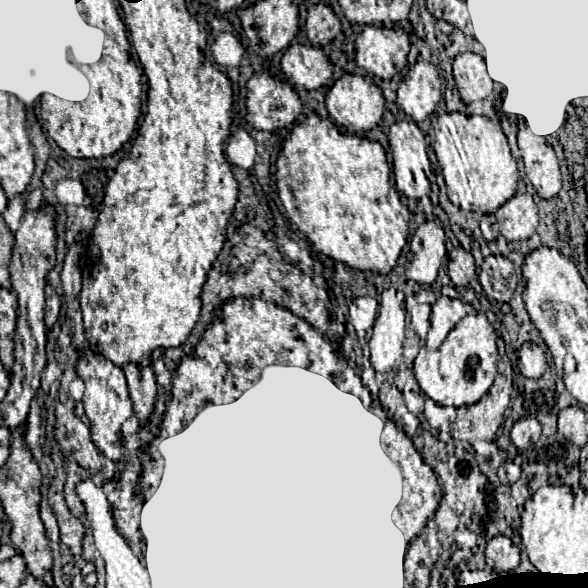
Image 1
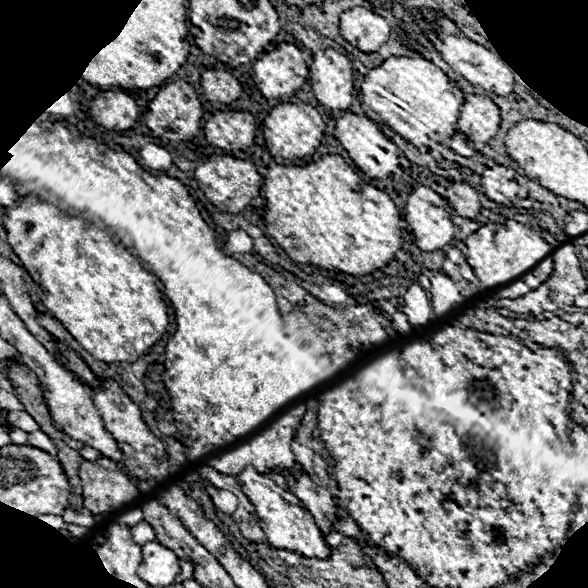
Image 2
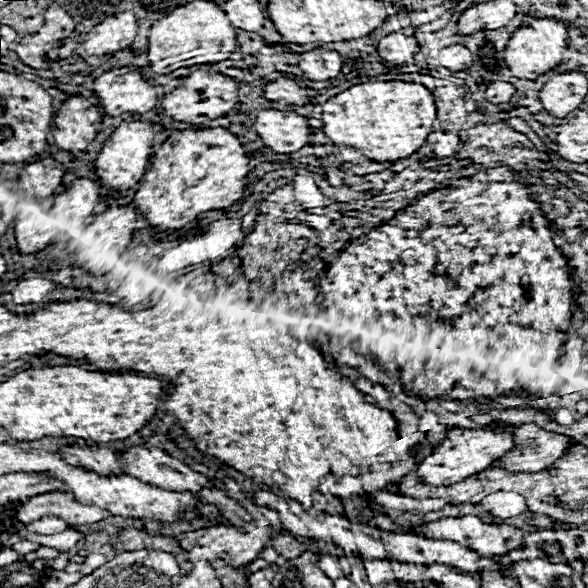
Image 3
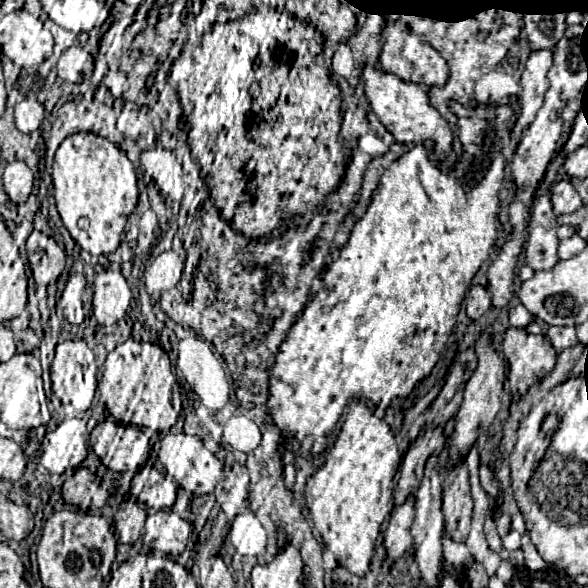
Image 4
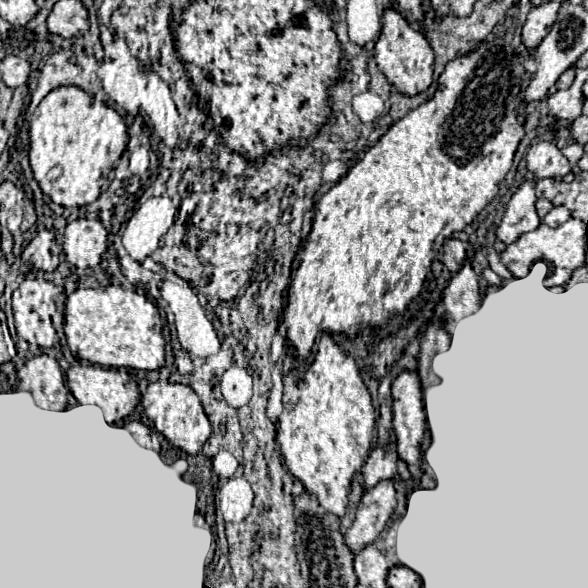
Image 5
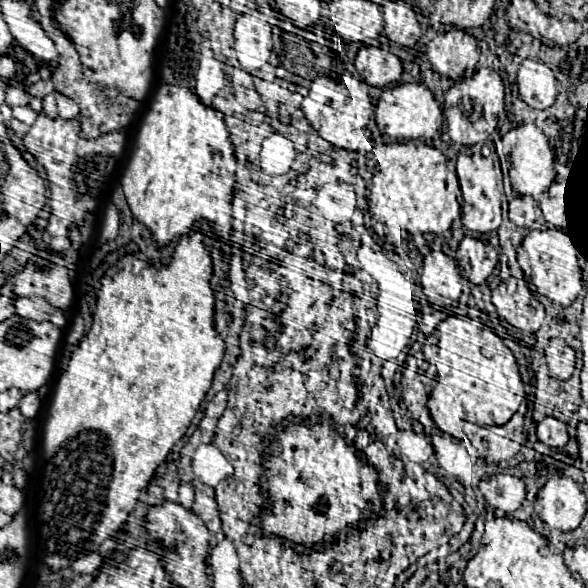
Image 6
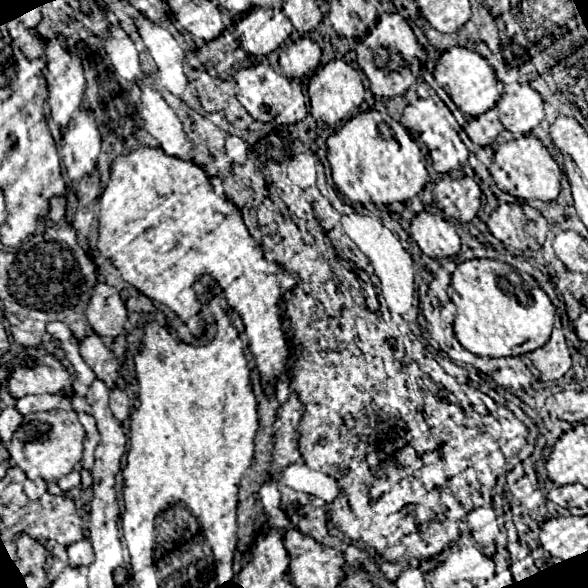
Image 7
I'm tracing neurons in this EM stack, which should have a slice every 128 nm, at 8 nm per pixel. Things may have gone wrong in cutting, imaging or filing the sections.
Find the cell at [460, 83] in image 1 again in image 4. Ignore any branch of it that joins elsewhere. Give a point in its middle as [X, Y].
[7, 456]

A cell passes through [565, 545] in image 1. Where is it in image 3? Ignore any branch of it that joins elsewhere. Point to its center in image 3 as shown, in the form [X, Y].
[531, 51]

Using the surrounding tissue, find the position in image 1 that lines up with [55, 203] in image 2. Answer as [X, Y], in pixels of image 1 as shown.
[109, 17]

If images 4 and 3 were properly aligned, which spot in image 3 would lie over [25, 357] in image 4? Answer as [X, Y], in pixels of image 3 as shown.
[227, 36]

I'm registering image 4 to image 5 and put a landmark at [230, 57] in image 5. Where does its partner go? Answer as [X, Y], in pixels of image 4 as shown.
[233, 110]

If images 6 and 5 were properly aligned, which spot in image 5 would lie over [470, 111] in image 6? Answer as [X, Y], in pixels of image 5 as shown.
[44, 385]

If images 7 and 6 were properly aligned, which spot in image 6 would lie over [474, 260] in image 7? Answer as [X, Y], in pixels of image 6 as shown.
[466, 321]

